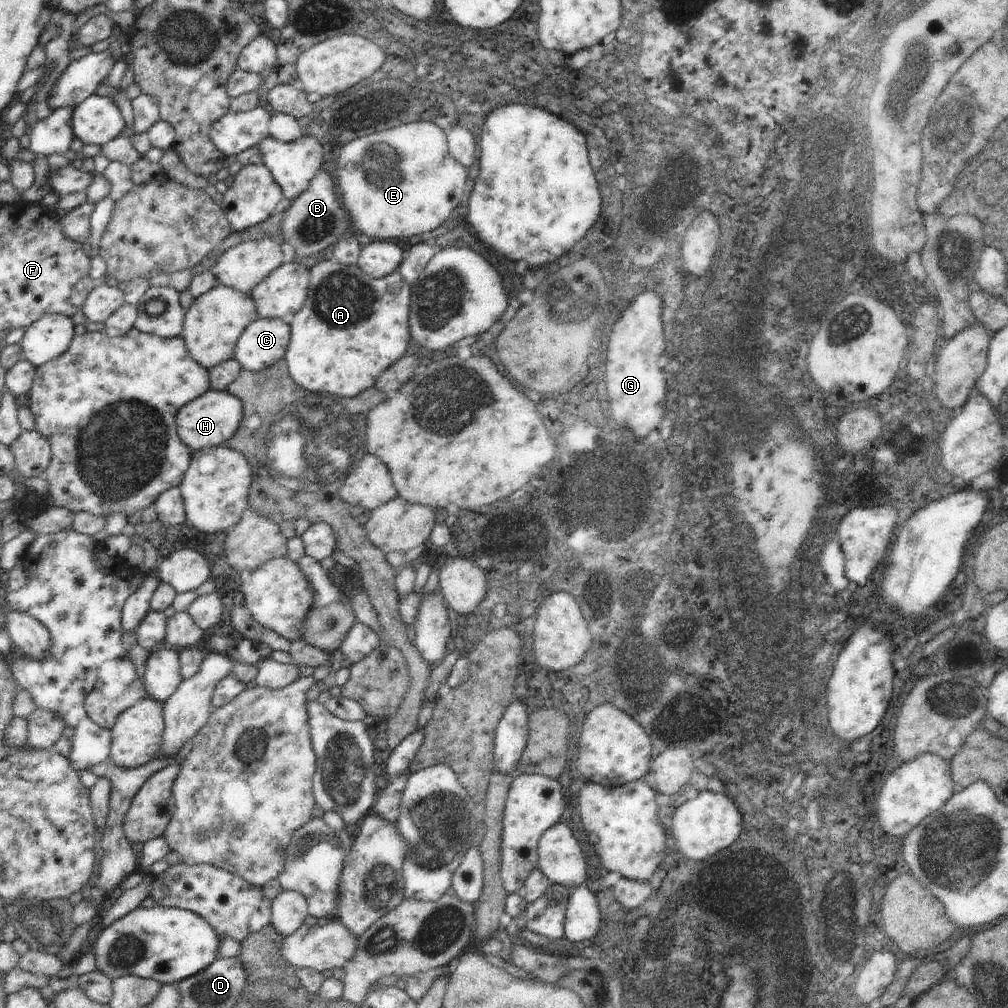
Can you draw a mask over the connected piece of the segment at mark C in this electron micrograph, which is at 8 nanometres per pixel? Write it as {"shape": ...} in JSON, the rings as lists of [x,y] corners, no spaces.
{"shape":[[[256,319],[237,340],[233,357],[242,369],[260,372],[285,358],[291,338],[289,319]]]}

